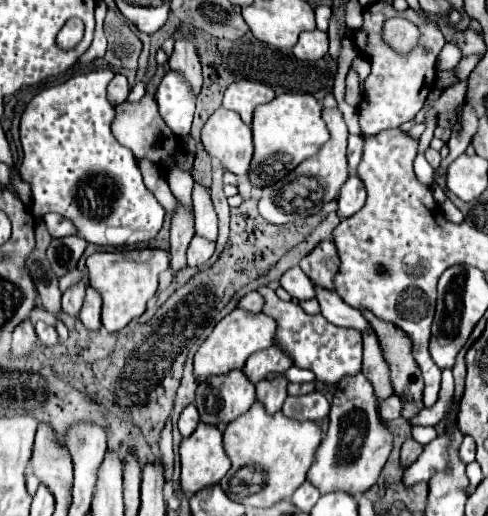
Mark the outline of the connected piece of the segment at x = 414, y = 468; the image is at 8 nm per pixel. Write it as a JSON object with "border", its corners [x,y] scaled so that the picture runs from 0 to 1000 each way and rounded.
{"border":[[[898,845],[881,860],[869,864],[857,891],[828,915],[828,942],[848,942],[852,934],[881,934],[881,926],[898,915],[914,911],[914,845]]]}

